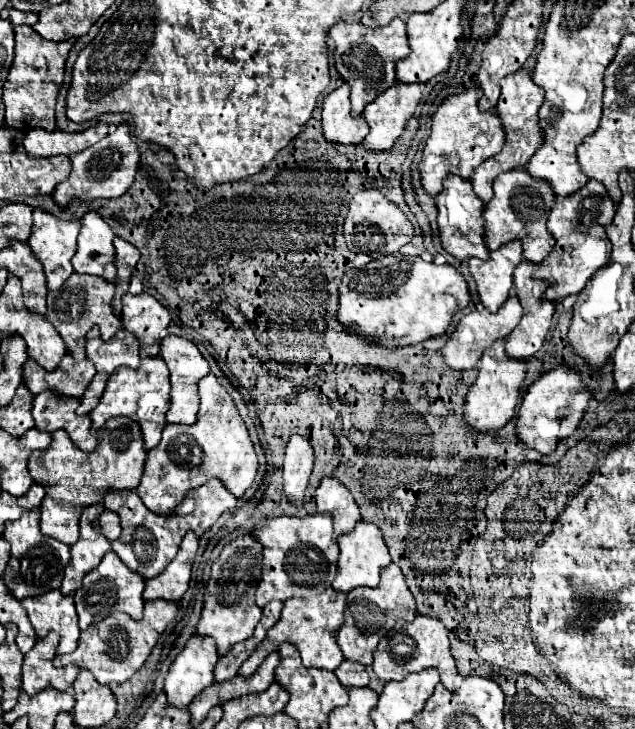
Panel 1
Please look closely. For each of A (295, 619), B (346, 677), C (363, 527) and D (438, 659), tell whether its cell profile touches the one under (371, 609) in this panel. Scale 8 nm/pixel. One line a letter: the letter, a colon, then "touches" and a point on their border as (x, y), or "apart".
A: touches (340, 627)
B: touches (357, 661)
C: touches (370, 586)
D: touches (388, 633)

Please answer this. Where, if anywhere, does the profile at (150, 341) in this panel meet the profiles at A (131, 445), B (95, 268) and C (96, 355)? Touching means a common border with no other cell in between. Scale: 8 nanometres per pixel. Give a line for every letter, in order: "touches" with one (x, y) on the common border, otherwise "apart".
A: apart
B: apart
C: touches (136, 338)

